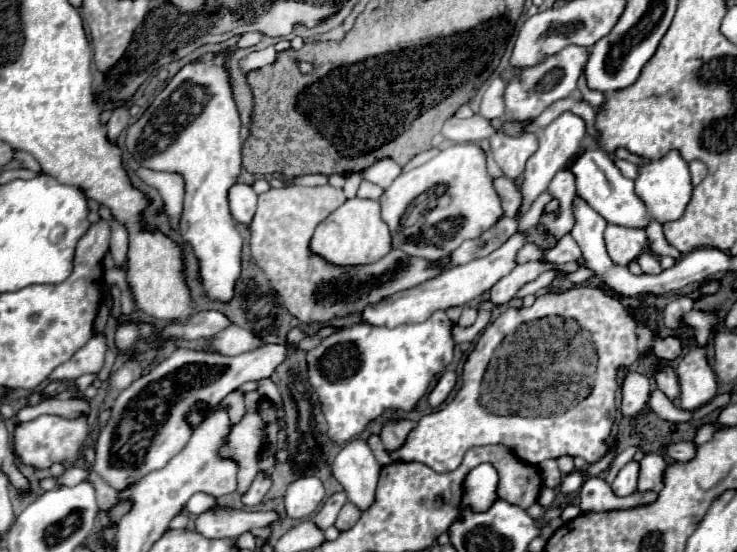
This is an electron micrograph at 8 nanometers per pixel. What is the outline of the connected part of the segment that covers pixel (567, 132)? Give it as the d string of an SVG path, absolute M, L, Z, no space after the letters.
M571 112L561 114L557 120L553 120L547 128L541 130L541 134L539 134L539 148L537 148L537 152L527 160L527 166L525 166L525 172L523 172L523 180L521 180L521 186L519 186L521 196L523 196L521 206L519 206L519 218L525 216L525 212L527 212L527 210L531 208L531 204L537 200L537 196L547 190L547 186L549 186L549 182L553 180L553 176L555 176L555 174L569 162L569 158L579 150L583 136L585 136L585 122L583 122L579 116L571 114Z

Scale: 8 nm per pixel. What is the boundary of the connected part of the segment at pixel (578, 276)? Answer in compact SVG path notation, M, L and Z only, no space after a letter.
M581 266L575 274L569 274L567 278L571 280L571 282L575 282L575 284L583 284L583 282L587 282L589 278L593 278L595 276L595 272L591 270L591 268L587 268L587 266Z

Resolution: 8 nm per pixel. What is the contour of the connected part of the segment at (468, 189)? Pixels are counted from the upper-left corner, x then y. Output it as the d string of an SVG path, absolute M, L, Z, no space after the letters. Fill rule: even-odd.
M455 144L429 162L395 178L381 198L381 218L391 230L393 248L409 256L439 260L463 240L479 238L503 216L499 196L485 168L485 152L475 144ZM453 220L453 224L445 224Z

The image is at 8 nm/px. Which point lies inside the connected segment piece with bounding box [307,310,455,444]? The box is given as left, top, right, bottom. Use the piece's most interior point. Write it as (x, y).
(358, 373)

